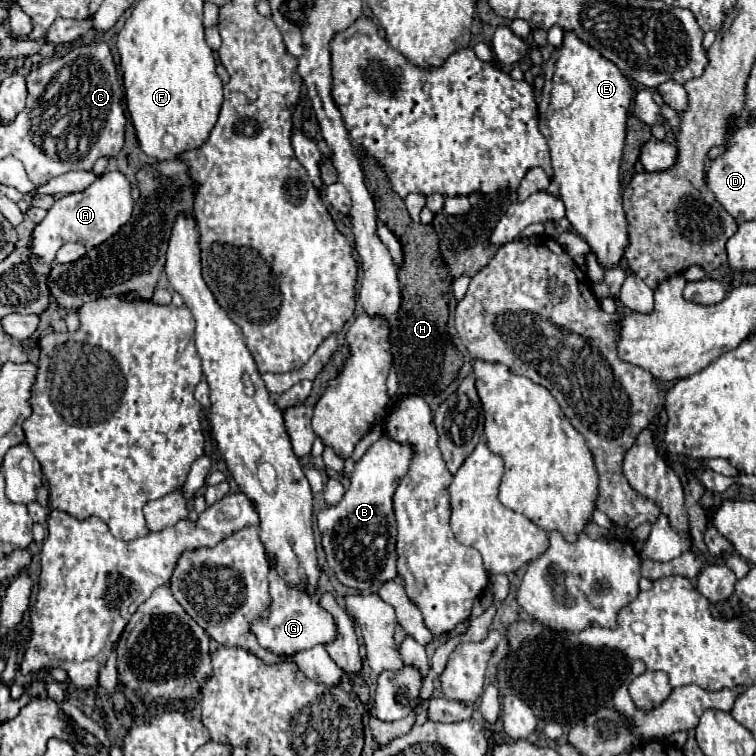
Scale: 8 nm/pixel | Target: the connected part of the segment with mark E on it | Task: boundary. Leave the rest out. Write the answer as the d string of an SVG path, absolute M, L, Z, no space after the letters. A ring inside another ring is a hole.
M564 31L562 45L546 63L546 85L538 105L540 133L550 147L554 179L560 183L566 217L606 269L620 261L628 245L620 195L620 161L630 103L632 87L622 71L588 47L588 43L580 41L574 31ZM552 85L555 111L548 113Z

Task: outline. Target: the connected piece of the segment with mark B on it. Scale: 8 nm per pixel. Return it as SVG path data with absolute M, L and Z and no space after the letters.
M382 437L368 447L362 459L356 463L350 487L342 501L328 505L318 511L316 523L322 535L322 547L326 553L326 563L336 573L338 581L360 593L368 589L378 589L380 583L398 577L396 571L396 519L392 495L406 475L410 465L412 449L400 445L390 437Z

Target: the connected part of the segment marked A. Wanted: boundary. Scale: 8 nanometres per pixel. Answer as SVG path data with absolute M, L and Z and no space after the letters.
M106 171L88 189L60 197L48 211L46 219L34 227L32 247L30 247L32 253L38 255L42 261L52 263L58 249L66 241L82 243L86 249L92 249L92 247L104 243L132 217L134 199L132 199L130 191L132 191L132 185L124 173Z

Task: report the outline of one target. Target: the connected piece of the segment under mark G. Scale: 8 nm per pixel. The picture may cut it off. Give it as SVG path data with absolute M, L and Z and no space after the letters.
M270 561L270 615L264 619L256 619L256 623L250 625L252 635L264 647L266 651L276 651L276 655L292 655L296 651L304 651L308 647L314 647L318 643L328 643L336 637L336 627L328 611L324 611L314 597L310 597L306 591L300 587L284 581L278 571L274 561Z

